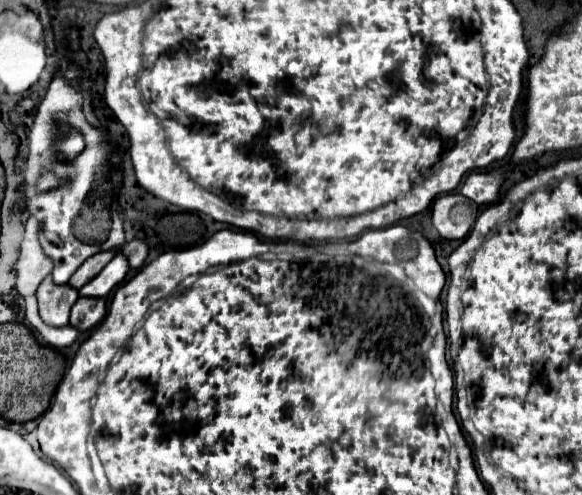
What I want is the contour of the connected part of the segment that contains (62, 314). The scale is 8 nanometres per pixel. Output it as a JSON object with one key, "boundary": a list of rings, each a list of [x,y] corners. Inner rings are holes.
{"boundary":[[[47,276],[37,288],[39,300],[39,316],[49,326],[65,326],[69,322],[69,310],[79,298],[77,290],[69,284],[55,284],[51,276]]]}

